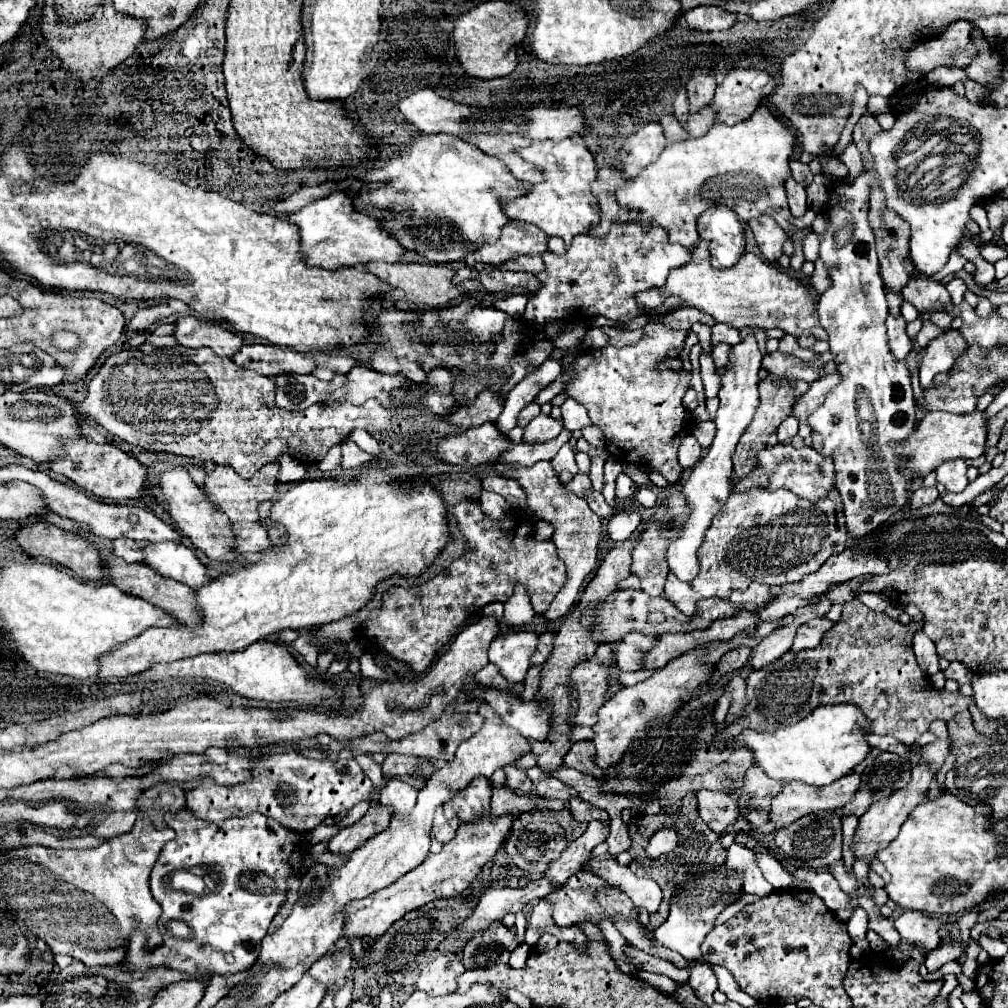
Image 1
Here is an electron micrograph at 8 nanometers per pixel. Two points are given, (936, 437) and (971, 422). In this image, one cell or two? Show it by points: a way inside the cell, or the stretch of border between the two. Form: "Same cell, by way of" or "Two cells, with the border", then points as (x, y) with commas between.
Same cell, by way of (958, 430)

